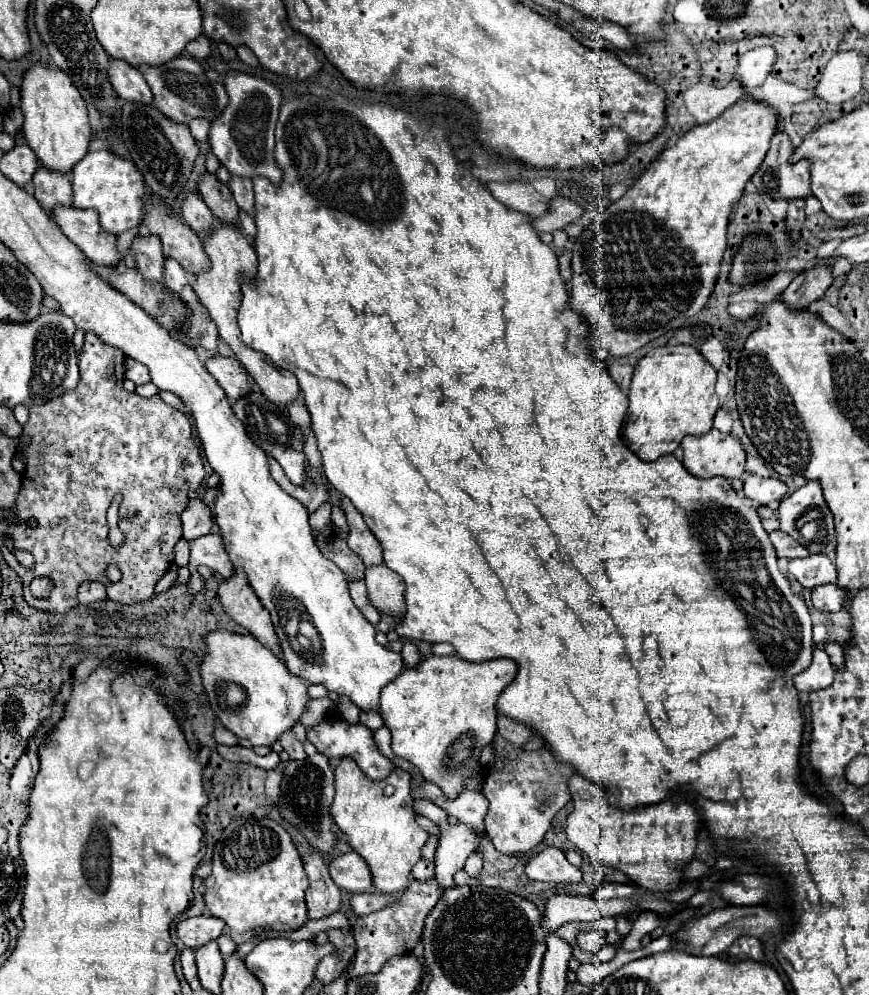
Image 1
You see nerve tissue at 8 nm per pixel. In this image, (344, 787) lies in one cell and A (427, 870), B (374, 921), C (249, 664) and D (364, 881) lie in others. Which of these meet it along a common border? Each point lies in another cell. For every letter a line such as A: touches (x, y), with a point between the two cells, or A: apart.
A: touches (413, 866)
B: touches (409, 885)
C: apart
D: touches (369, 868)

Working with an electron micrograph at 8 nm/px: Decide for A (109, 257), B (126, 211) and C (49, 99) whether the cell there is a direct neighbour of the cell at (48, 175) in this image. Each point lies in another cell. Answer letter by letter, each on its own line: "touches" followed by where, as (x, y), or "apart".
A: touches (60, 205)
B: touches (71, 189)
C: touches (53, 168)

